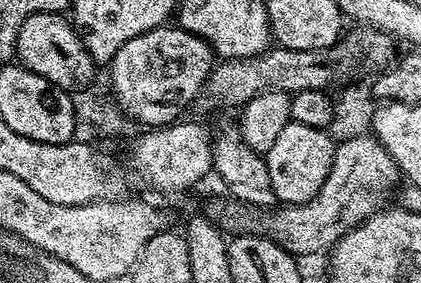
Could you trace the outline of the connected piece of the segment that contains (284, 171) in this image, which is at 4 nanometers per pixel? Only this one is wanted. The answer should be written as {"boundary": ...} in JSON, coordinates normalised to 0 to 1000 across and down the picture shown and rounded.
{"boundary":[[[689,428],[651,495],[634,544],[625,548],[632,594],[641,608],[641,650],[656,682],[656,710],[689,728],[715,728],[732,714],[774,650],[784,580],[793,565],[800,505],[789,502],[777,456],[736,452],[736,438]]]}

